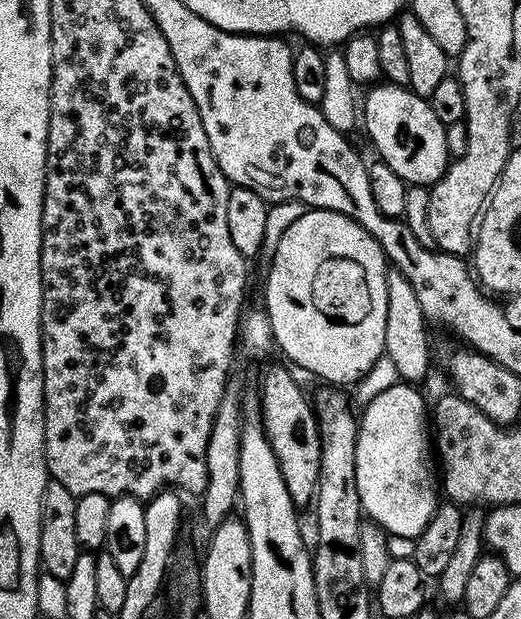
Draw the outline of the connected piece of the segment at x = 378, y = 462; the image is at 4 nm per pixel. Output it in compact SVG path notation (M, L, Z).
M397 382L390 388L386 388L385 391L380 392L378 396L374 396L374 399L368 403L365 403L363 407L363 414L360 414L358 420L358 434L357 442L355 444L355 464L356 464L356 484L359 494L359 500L363 508L363 513L369 518L373 523L380 527L385 533L389 535L398 535L404 537L410 537L415 539L420 535L426 528L426 524L429 523L430 516L436 510L438 505L438 497L436 498L436 490L438 494L438 486L434 484L434 460L432 457L432 440L429 434L430 422L428 419L428 404L425 404L421 394L417 391L419 390L415 385Z

